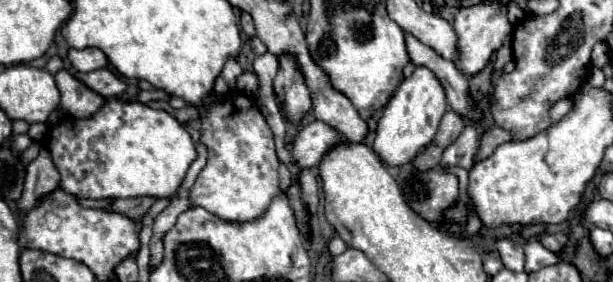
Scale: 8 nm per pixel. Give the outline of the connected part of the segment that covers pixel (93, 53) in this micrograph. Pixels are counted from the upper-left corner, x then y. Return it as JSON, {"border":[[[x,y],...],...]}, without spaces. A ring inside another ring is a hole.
{"border":[[[94,47],[82,49],[82,51],[70,49],[68,57],[70,57],[72,67],[74,67],[78,73],[90,73],[90,71],[94,71],[94,69],[102,69],[102,67],[108,65],[106,55],[104,55],[100,49],[94,49]]]}

